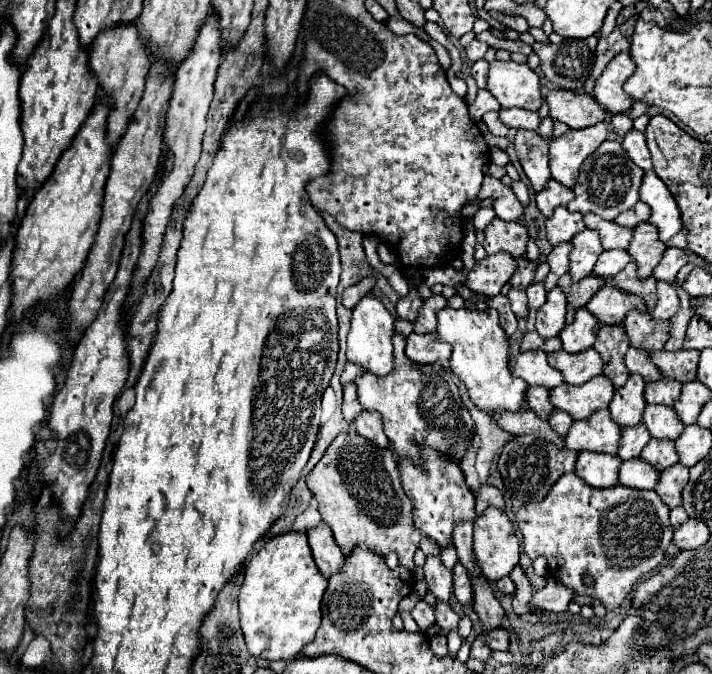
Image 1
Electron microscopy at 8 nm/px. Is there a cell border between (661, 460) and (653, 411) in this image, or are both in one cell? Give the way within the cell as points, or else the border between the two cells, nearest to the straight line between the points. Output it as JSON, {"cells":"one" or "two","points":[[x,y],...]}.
{"cells":"two","points":[[652,438],[657,438],[658,440],[670,439],[675,441]]}

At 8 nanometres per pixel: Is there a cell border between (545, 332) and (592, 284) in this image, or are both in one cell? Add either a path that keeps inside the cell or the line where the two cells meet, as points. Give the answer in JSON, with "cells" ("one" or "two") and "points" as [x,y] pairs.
{"cells":"two","points":[[557,285],[564,291],[564,294],[566,295],[567,312],[565,315],[565,319],[567,324]]}

